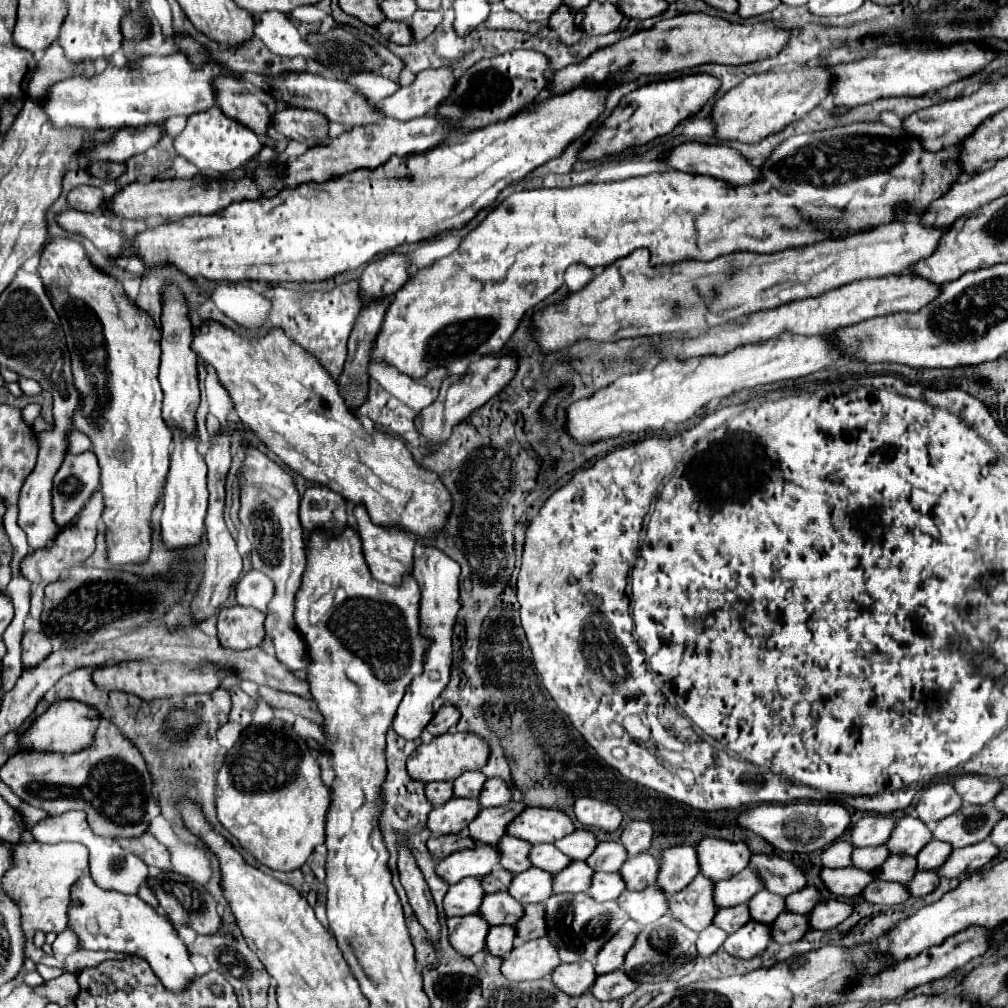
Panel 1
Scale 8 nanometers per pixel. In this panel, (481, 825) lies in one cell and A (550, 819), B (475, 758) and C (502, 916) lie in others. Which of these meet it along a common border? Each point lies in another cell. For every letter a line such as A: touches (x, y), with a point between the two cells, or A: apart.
A: touches (516, 817)
B: apart
C: apart

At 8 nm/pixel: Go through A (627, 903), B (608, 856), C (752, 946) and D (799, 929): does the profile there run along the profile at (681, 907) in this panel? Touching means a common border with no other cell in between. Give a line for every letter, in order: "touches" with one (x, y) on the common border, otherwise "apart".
A: touches (668, 904)
B: apart
C: apart
D: apart

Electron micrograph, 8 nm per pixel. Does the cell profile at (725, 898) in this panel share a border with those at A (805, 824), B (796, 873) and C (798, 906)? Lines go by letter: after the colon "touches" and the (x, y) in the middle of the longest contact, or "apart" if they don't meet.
A: apart
B: touches (758, 875)
C: apart

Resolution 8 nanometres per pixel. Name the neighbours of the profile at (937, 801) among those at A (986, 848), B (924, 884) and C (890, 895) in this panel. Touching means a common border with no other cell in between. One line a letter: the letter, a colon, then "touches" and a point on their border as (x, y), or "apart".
A: apart
B: apart
C: apart

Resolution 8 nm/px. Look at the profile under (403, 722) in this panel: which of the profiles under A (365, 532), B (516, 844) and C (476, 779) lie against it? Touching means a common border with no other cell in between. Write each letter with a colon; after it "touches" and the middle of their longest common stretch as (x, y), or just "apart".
A: touches (412, 566)
B: apart
C: apart

